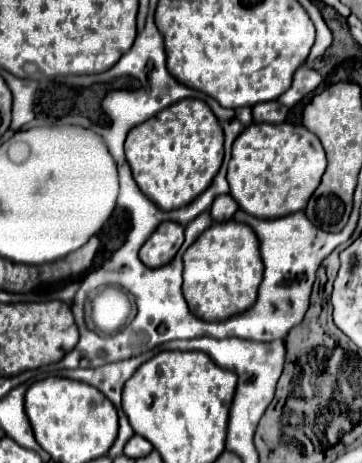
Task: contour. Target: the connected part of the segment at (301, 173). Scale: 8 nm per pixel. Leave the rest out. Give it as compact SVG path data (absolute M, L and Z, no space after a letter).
M250 124L236 138L228 164L230 196L256 218L280 218L306 208L326 170L320 140L296 124Z

